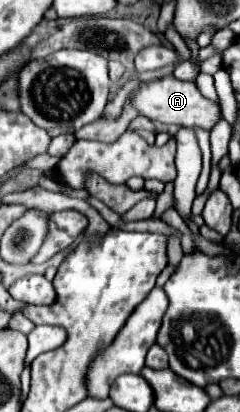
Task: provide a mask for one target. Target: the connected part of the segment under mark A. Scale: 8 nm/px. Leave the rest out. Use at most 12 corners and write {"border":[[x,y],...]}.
{"border":[[173,75],[141,83],[141,115],[211,131],[221,105]]}

